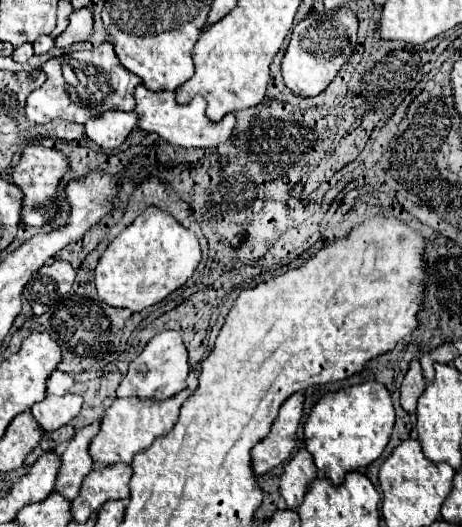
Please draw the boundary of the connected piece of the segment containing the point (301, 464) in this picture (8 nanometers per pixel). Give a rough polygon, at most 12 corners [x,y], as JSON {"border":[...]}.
{"border":[[301,449],[279,481],[279,493],[291,511],[299,509],[319,471]]}

